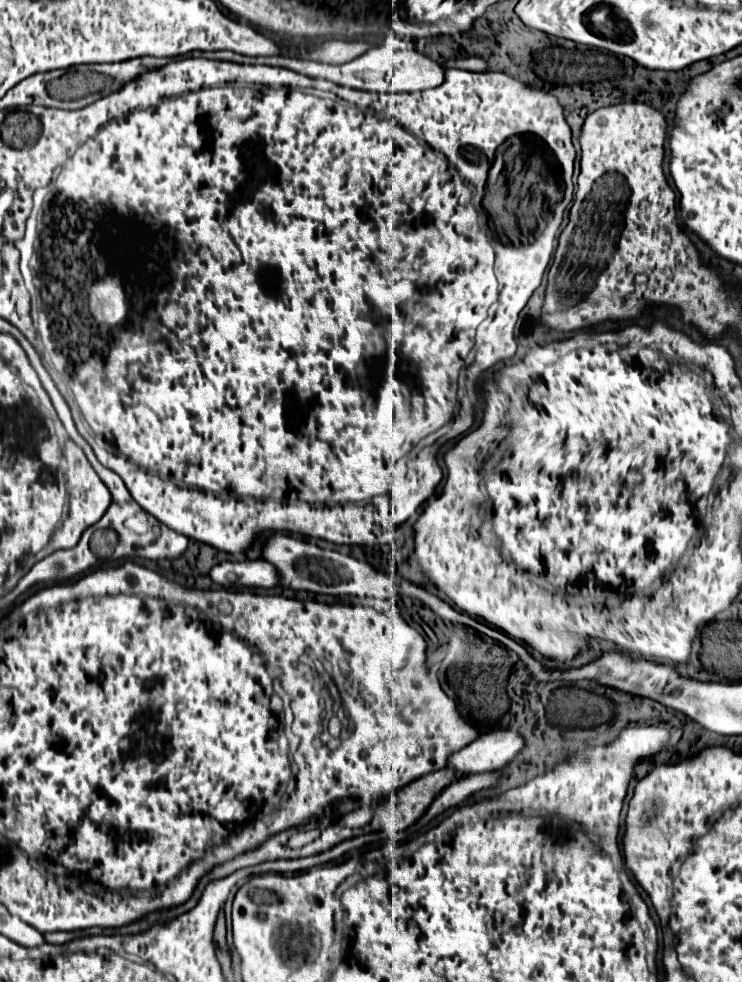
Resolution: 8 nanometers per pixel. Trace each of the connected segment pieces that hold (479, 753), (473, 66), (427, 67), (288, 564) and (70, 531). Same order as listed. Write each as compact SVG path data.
M497 728L453 754L447 766L453 768L459 778L477 772L501 770L523 750L523 746L525 740L517 728Z
M467 56L467 58L445 60L443 68L461 68L461 70L471 70L471 72L483 72L483 70L489 70L489 64L479 56Z
M371 48L359 58L345 62L345 64L319 64L311 60L297 60L297 58L283 58L283 56L267 56L267 58L247 58L235 52L189 52L187 56L193 58L211 58L211 60L227 60L237 64L267 64L267 66L283 66L289 70L295 70L299 74L311 76L311 78L325 78L329 82L335 82L339 86L355 88L355 90L367 90L367 92L415 92L415 90L427 90L443 84L443 68L433 62L431 58L419 54L419 52L387 52L385 48Z
M275 534L265 546L263 546L263 558L277 566L281 574L281 584L289 586L293 590L309 590L317 594L333 594L333 596L359 596L359 598L387 598L393 594L393 580L389 574L377 572L371 564L355 560L351 556L323 550L315 544Z
M81 466L79 470L73 470L73 474L65 474L65 478L65 488L69 494L69 514L63 522L63 546L59 548L75 546L83 530L95 524L107 510L107 504L111 504L107 486L99 480L97 472L91 466Z

